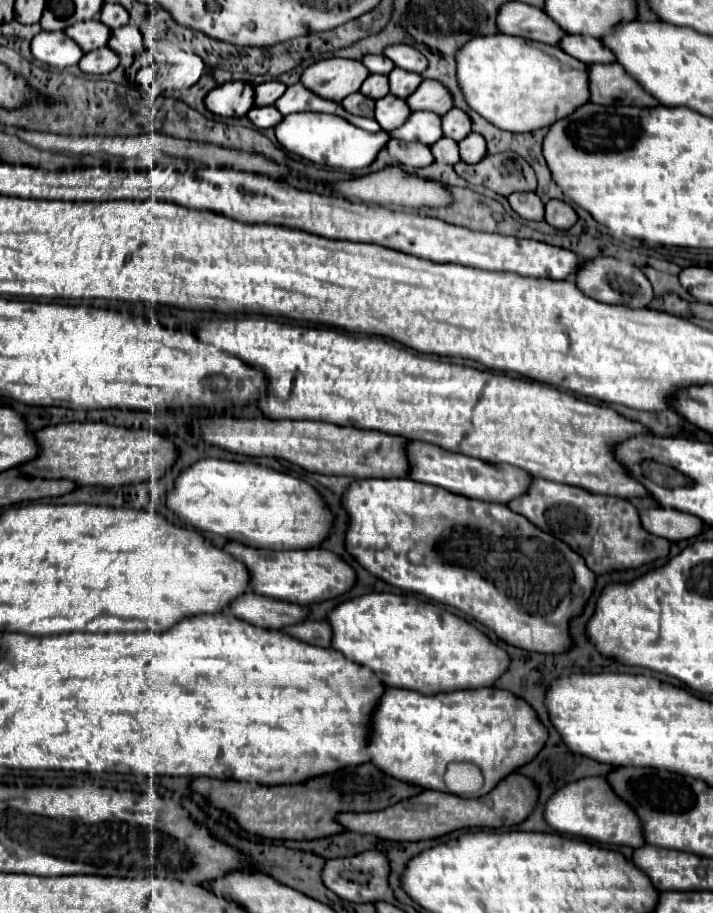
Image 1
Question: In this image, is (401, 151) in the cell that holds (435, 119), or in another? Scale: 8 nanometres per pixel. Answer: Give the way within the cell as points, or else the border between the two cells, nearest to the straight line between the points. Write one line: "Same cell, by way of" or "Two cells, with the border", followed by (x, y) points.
Two cells, with the border (390, 137), (399, 140), (404, 140), (408, 143), (422, 142), (423, 144), (426, 144), (427, 146), (431, 147)

